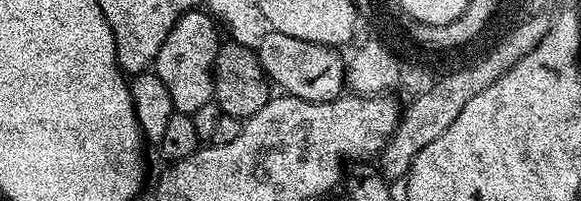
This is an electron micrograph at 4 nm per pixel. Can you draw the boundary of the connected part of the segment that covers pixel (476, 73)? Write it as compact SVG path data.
M544 16L529 17L527 21L520 23L518 28L505 33L491 47L493 50L481 62L476 62L473 66L466 67L465 70L456 70L453 74L438 79L429 90L421 89L415 95L417 98L409 106L403 107L400 122L396 125L392 139L385 144L378 155L379 173L383 174L389 183L396 184L399 178L401 181L407 175L414 156L418 156L418 152L422 152L426 144L438 140L438 136L442 136L442 132L446 132L446 128L454 124L458 112L462 112L462 108L466 108L466 104L470 104L470 100L474 100L478 92L486 92L486 88L490 88L490 84L494 84L494 80L498 80L506 72L510 72L510 68L514 68L514 64L518 64L522 56L534 52L534 48L546 36L550 25L547 17L545 19L540 17Z

